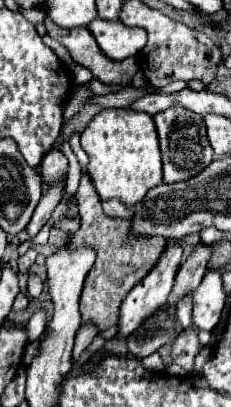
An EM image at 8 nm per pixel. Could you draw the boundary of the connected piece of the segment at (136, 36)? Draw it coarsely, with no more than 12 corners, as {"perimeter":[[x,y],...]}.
{"perimeter":[[95,18],[87,30],[111,60],[137,56],[143,28]]}

